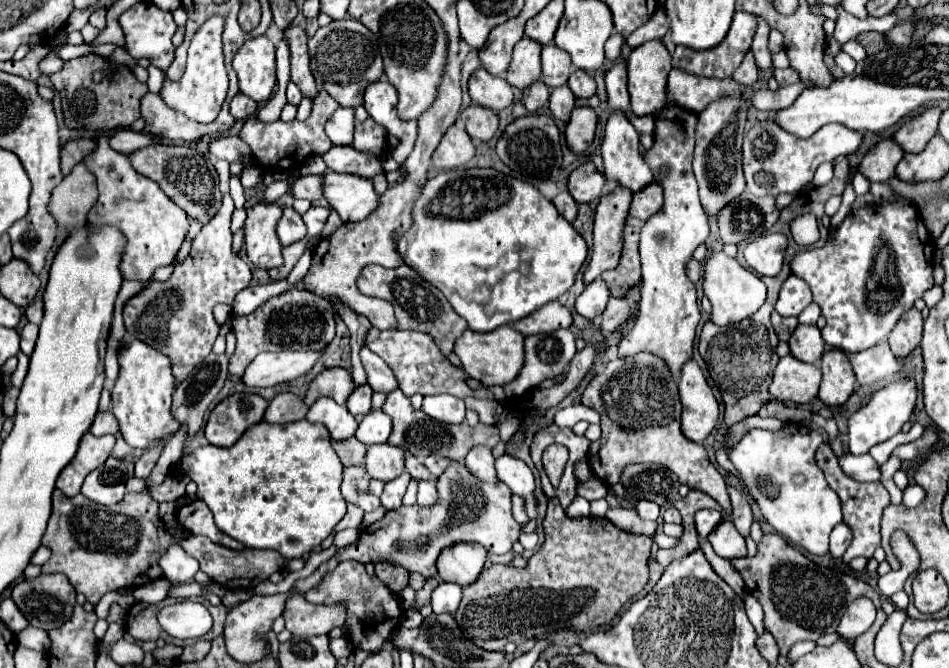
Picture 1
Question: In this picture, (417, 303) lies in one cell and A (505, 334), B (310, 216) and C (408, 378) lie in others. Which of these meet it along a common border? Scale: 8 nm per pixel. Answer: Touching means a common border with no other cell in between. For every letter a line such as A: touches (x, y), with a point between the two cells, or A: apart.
A: touches (457, 337)
B: apart
C: touches (430, 338)

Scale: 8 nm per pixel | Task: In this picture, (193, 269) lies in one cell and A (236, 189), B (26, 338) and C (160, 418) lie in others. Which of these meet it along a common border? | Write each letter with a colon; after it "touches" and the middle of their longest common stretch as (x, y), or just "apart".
A: touches (232, 199)
B: apart
C: touches (161, 353)

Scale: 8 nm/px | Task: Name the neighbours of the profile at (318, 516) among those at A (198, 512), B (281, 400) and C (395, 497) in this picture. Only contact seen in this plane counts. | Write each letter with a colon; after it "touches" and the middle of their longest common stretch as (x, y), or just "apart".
A: touches (217, 525)
B: touches (282, 423)
C: apart

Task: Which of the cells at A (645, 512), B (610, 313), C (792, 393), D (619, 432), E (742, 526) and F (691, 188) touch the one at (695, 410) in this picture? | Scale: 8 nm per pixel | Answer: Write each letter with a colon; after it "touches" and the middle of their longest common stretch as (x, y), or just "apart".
A: apart
B: apart
C: apart
D: touches (680, 418)
E: apart
F: touches (682, 367)

